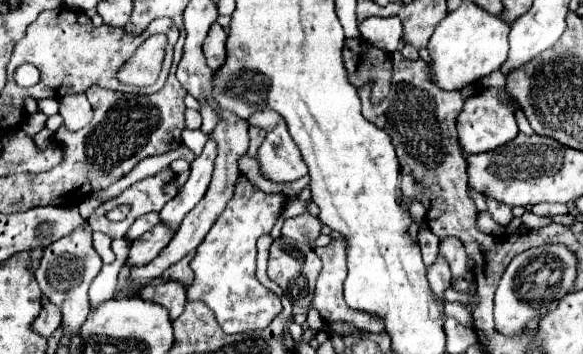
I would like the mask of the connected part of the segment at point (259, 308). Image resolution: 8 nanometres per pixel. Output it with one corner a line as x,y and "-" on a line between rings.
239,173
233,197
205,235
203,243
197,247
191,261
195,279
187,289
187,301
203,301
217,313
219,323
225,321
225,333
229,335
267,329
269,323
281,313
279,297
263,287
255,277
255,257
257,239
271,233
281,215
283,201
287,201
285,193
263,193
243,173

